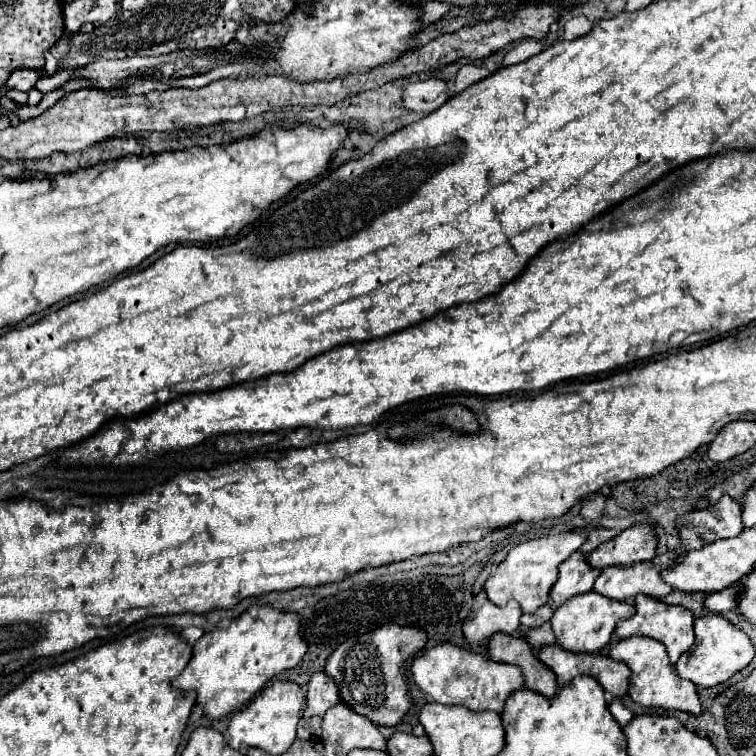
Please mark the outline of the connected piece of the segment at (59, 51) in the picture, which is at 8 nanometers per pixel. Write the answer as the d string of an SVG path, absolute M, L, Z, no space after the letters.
M66 31L65 38L61 39L56 45L54 45L50 51L52 55L59 61L65 58L70 52L72 43L70 41L71 33Z

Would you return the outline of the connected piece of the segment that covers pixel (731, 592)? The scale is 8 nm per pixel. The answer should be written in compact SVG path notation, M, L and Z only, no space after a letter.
M731 585L723 591L717 591L717 593L711 593L707 595L705 599L705 607L709 613L725 613L725 611L731 611L737 607L737 595L739 595L741 587L739 585Z

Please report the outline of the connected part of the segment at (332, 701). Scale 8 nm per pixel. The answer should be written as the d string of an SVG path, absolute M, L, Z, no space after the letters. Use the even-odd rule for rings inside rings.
M315 673L309 681L309 689L307 689L307 709L305 709L305 717L313 717L313 715L325 715L327 709L335 707L341 701L339 689L335 685L335 681L327 675L327 673Z

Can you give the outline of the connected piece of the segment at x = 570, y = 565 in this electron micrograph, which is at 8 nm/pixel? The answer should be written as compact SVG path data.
M579 551L573 553L559 567L557 581L555 581L555 585L553 585L551 593L549 593L551 605L557 609L565 601L569 601L571 597L575 597L579 593L585 593L585 591L591 591L597 575L599 575L599 569L591 569L587 565L585 557Z

